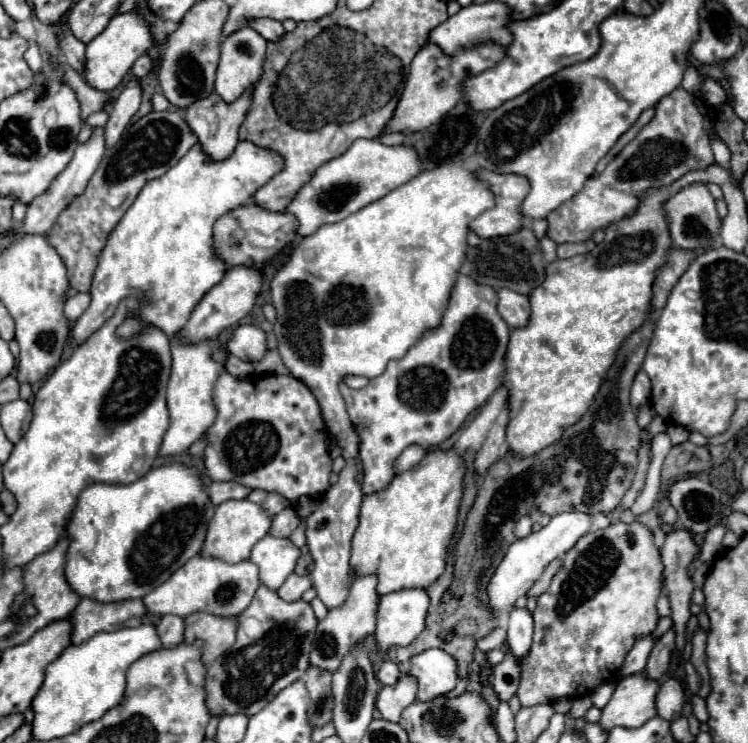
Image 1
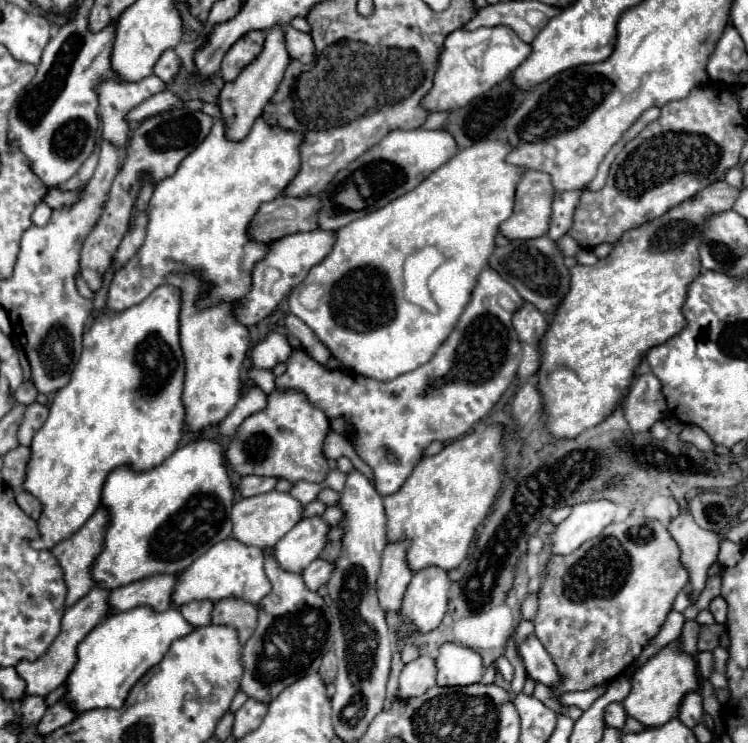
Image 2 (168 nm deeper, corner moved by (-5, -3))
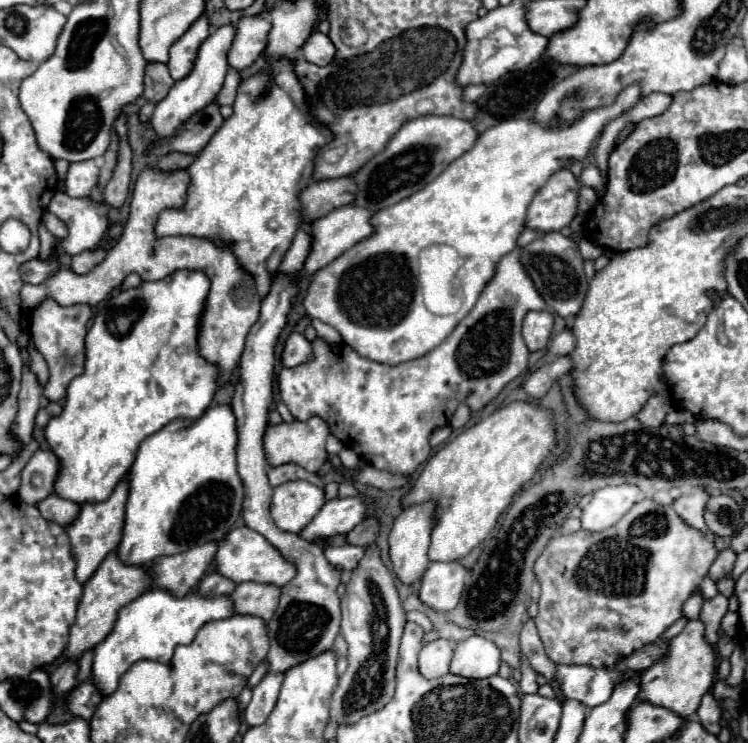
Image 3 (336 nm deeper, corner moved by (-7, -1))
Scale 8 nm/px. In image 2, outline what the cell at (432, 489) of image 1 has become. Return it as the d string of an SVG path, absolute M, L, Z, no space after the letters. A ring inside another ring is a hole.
M487 426L481 434L477 432L465 434L463 438L447 444L439 454L425 456L415 466L411 476L405 480L405 484L399 488L399 492L383 498L383 506L387 514L387 542L391 544L401 540L411 542L407 550L407 564L413 572L419 572L427 566L439 566L449 572L465 560L471 538L475 536L477 526L489 514L495 494L501 486L503 458L505 458L505 452L501 446L501 430L499 426Z

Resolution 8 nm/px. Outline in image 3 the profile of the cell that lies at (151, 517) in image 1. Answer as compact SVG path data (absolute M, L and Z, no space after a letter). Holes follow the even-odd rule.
M219 404L205 410L197 420L179 418L163 426L159 432L145 438L139 446L137 458L129 470L129 500L125 514L123 540L117 548L117 554L125 564L149 564L159 556L177 554L189 546L221 540L233 528L241 516L243 504L243 484L237 474L235 464L237 448L237 424L235 414L229 404Z

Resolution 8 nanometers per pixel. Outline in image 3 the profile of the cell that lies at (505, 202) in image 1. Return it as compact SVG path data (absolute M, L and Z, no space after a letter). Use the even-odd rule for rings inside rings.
M569 168L553 174L531 202L527 226L541 232L553 232L569 226L577 212L577 196L579 182Z

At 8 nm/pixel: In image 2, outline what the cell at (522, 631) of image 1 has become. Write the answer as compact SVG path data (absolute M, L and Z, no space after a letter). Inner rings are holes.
M529 634L519 644L519 654L525 662L529 678L543 682L545 686L555 686L559 682L559 674L555 672L553 660L547 656L547 650L543 648L541 640L535 634Z

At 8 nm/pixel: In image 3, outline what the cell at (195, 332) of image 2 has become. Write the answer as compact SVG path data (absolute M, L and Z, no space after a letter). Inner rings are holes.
M145 168L135 184L131 214L127 226L121 234L121 240L107 252L105 260L97 264L89 274L73 274L69 270L59 270L53 278L43 284L23 284L21 300L25 310L37 308L43 300L53 298L59 306L73 304L99 304L113 288L117 288L127 274L137 272L143 280L161 280L173 274L179 268L203 270L211 278L211 292L207 298L205 314L201 318L199 330L199 350L201 356L209 362L217 362L221 366L221 384L229 380L231 370L237 366L241 358L241 350L245 346L245 336L251 326L259 318L261 298L257 294L257 286L253 276L239 264L231 246L223 246L217 240L195 238L195 236L155 236L155 222L161 210L167 208L183 208L189 188L189 172L183 170L155 170Z

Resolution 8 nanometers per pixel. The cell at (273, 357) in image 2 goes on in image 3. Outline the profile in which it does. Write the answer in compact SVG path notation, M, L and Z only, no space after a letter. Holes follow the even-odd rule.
M293 332L285 344L281 358L283 358L283 366L299 366L299 364L311 362L313 360L313 346L303 334Z

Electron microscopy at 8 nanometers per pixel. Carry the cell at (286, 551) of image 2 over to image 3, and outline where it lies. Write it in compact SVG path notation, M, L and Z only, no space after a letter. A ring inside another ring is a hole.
M335 496L321 508L321 514L317 514L317 518L313 518L309 526L305 526L301 538L313 542L319 538L331 538L335 534L347 534L365 516L367 516L367 500L363 496L351 496L351 498Z

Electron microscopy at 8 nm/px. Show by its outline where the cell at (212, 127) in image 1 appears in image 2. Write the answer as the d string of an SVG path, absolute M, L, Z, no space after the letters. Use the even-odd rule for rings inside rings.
M275 26L273 30L269 30L267 38L265 38L265 46L263 46L263 52L255 58L255 62L251 62L239 76L235 82L231 84L225 84L219 92L219 98L217 98L217 106L221 110L221 122L225 124L225 136L231 140L231 142L239 142L243 140L253 122L261 116L261 110L263 106L271 100L271 96L275 94L281 78L283 78L283 72L289 64L289 54L287 54L287 48L283 48L283 28L281 26Z

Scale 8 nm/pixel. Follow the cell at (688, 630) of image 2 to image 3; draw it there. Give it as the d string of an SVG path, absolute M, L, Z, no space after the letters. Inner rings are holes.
M717 594L715 598L707 600L701 608L701 622L705 622L705 640L711 642L711 644L717 644L719 640L719 624L721 624L721 618L725 616L727 612L727 604L729 604L729 598L723 596L723 594Z

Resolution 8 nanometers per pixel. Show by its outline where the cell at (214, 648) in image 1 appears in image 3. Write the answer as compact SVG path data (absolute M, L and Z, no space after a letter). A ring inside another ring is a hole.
M243 582L237 584L235 592L231 594L235 610L239 614L253 614L259 618L269 620L279 604L281 588L273 584L257 584L257 582Z

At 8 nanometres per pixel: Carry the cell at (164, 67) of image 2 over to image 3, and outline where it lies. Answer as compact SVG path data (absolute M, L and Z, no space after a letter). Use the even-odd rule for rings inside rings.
M201 16L169 50L169 72L173 76L173 80L181 80L185 78L197 58L197 50L201 46L201 42L209 36L211 32L211 24L209 24L209 16Z

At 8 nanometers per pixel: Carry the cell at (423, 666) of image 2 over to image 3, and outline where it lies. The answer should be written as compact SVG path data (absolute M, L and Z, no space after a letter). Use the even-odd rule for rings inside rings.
M439 638L423 646L419 654L419 670L425 678L441 678L449 672L453 658L453 642Z

